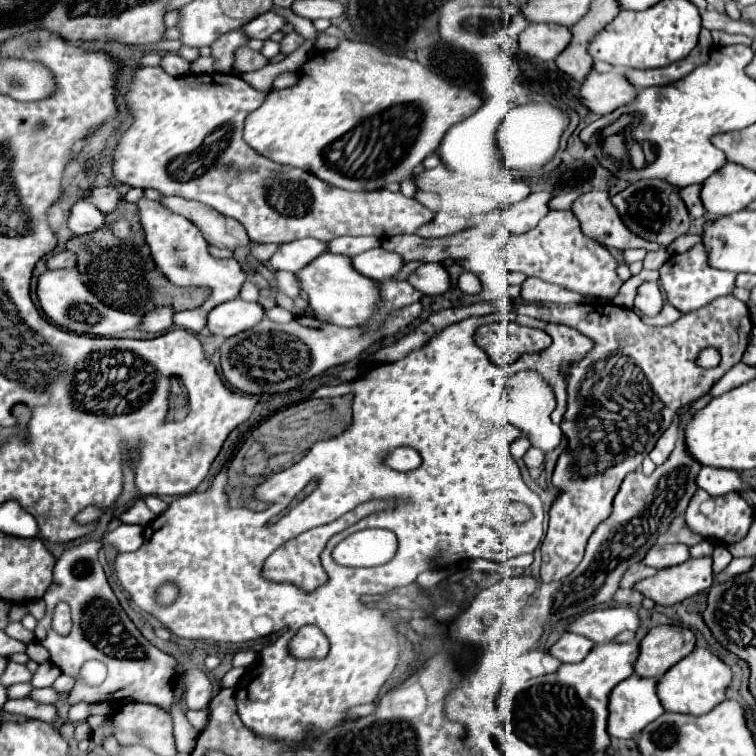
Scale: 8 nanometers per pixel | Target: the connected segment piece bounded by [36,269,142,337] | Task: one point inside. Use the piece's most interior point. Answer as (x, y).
(62, 294)

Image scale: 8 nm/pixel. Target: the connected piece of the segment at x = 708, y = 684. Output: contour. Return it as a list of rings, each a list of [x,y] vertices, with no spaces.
[[[696,649],[684,661],[680,661],[680,665],[674,665],[668,669],[668,673],[664,673],[664,677],[660,677],[660,701],[664,701],[664,707],[672,713],[708,713],[720,701],[726,701],[726,689],[730,687],[732,679],[734,673],[728,663],[708,649]]]

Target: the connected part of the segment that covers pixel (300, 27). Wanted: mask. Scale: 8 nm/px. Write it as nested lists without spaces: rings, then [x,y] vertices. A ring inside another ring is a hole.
[[[272,7],[272,9],[276,9],[276,13],[284,13],[286,19],[288,19],[288,23],[292,23],[294,29],[296,29],[296,33],[300,33],[304,39],[316,39],[318,31],[316,31],[316,27],[310,21],[306,21],[302,17],[296,17],[290,9],[280,9],[280,7]]]

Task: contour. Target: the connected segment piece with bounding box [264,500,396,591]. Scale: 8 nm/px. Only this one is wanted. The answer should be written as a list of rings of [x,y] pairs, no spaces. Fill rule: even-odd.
[[[372,500],[357,506],[332,523],[322,525],[322,527],[314,527],[314,529],[310,529],[310,531],[306,531],[306,533],[294,537],[292,541],[286,541],[286,545],[280,547],[280,549],[276,549],[276,551],[268,557],[268,561],[264,563],[264,577],[270,579],[270,581],[278,581],[278,583],[290,581],[290,583],[294,583],[294,585],[298,585],[298,587],[302,587],[302,589],[306,589],[306,591],[312,591],[312,589],[316,589],[318,585],[324,585],[324,581],[328,581],[328,577],[326,577],[326,571],[324,571],[324,567],[322,567],[322,563],[320,563],[320,553],[322,553],[322,549],[326,547],[328,539],[330,539],[332,535],[344,531],[346,527],[354,525],[360,521],[360,519],[378,511],[392,509],[394,505],[396,504],[392,500]]]

